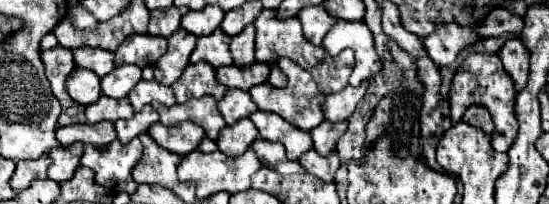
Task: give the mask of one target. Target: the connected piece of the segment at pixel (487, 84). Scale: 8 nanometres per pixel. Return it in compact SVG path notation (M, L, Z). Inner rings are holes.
M487 51L485 53L469 53L451 81L451 89L449 89L451 121L457 123L463 117L467 107L483 105L485 109L489 109L493 123L495 123L495 133L491 135L491 145L495 151L505 153L513 145L513 139L517 137L517 127L519 127L517 115L513 111L515 97L517 97L515 83L509 79L509 73L505 71L505 67L501 67L501 59L497 53L487 53Z

